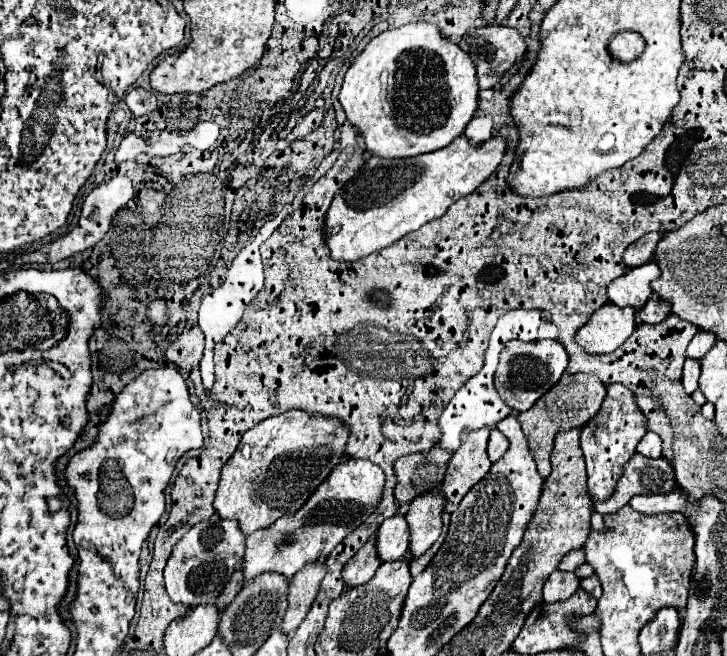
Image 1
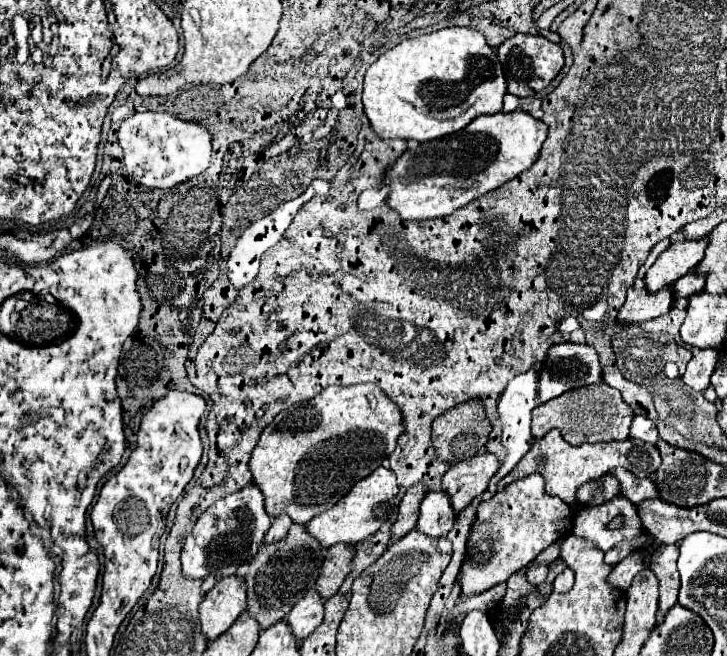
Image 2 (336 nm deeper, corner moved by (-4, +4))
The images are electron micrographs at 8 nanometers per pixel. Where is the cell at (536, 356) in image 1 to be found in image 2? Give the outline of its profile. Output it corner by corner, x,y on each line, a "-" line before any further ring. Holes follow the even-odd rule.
562,342
562,344
554,344
548,352
548,360
542,366
540,372
540,400
548,402
568,390
574,388
582,388
588,384
596,384
602,380
602,364
598,358
598,352
588,346
588,344
572,344
572,342

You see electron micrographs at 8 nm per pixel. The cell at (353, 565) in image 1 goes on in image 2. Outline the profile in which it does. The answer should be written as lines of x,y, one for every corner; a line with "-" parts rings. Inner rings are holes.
414,484
408,488
406,496
400,502
400,512
398,512
398,520
392,526
392,538
398,540
402,538
406,532
410,532
416,522
418,522
418,504
422,502
422,496
426,496
426,488
422,488
422,484

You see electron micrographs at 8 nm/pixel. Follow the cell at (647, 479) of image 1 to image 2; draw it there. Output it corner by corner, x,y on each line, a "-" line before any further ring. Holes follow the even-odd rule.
550,430
546,434
546,438
536,440
530,448
530,452
520,460
520,464
504,478
500,480
500,488
506,488
508,484
512,484
514,480
526,478
530,474
540,474
544,478
544,490
548,496
558,496
560,500
564,500
570,508
574,508
576,512
583,508
582,502
576,498
576,490
584,484
594,480
596,476
604,476
610,468
622,466
626,470
630,470
634,476
638,478
648,478
656,472
656,468
660,466
660,452
656,446
646,444
646,442
638,442
634,438
628,438
624,442
608,442
608,444
582,444
582,446
572,446
568,444
558,430

